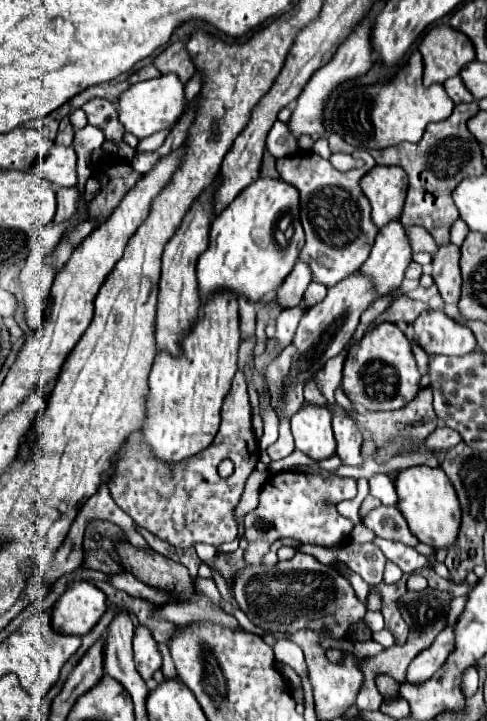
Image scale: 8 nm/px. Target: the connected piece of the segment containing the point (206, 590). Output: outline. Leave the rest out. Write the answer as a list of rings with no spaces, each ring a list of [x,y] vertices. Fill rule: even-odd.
[[[196,577],[194,579],[194,583],[196,583],[196,589],[198,589],[198,593],[204,593],[204,595],[208,595],[212,601],[220,601],[220,593],[218,593],[218,589],[216,589],[216,585],[214,585],[214,581],[212,579],[200,579],[200,577]]]

